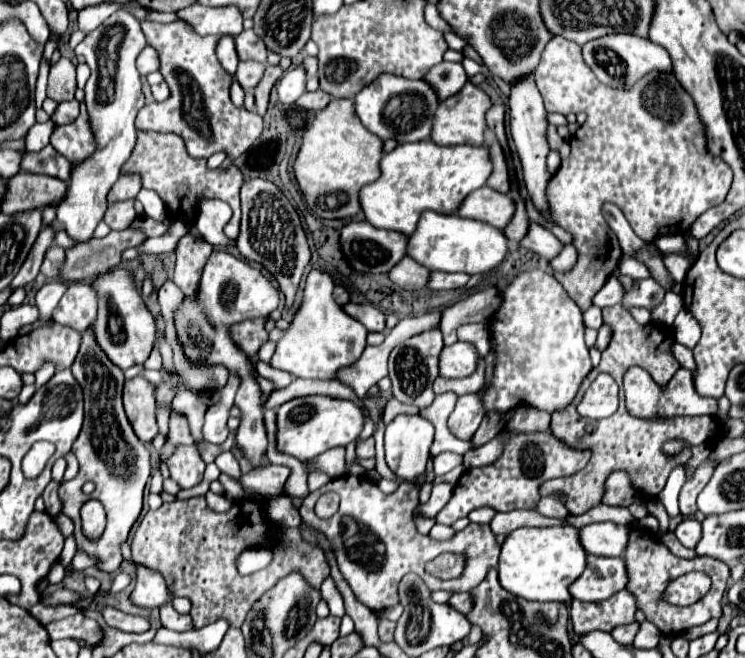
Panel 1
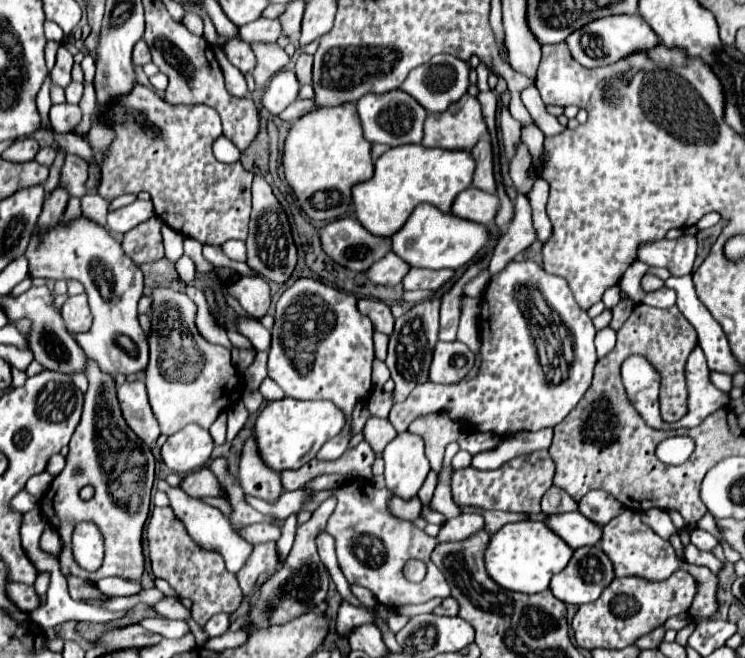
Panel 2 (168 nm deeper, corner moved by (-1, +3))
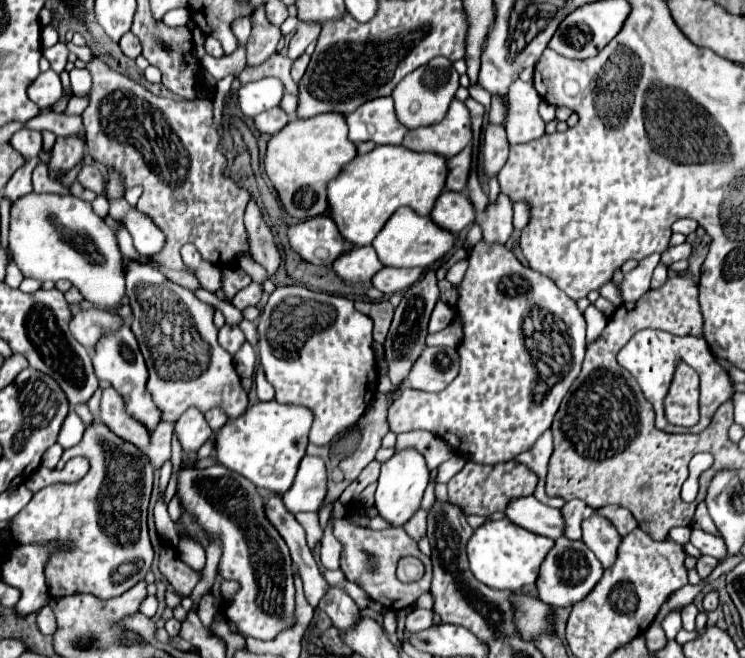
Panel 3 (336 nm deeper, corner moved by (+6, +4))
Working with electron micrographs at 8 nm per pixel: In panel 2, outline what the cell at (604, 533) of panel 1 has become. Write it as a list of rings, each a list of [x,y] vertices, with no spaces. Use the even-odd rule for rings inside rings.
[[[570,511],[570,513],[556,513],[548,515],[544,523],[558,535],[562,537],[572,549],[578,549],[582,545],[598,545],[602,527],[596,523],[590,523],[580,511]]]

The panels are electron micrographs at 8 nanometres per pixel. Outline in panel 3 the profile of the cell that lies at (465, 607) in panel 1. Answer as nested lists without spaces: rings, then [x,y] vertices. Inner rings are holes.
[[[415,608],[409,616],[407,616],[407,630],[425,630],[433,624],[433,610],[423,610],[423,608]]]

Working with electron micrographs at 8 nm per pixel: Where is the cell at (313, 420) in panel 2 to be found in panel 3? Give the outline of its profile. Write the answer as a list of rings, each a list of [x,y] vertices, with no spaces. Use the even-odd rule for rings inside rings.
[[[277,400],[259,402],[239,418],[227,422],[215,434],[215,458],[229,470],[245,476],[255,486],[283,494],[291,488],[299,462],[307,450],[307,434],[313,426],[313,412],[305,406],[281,404]]]

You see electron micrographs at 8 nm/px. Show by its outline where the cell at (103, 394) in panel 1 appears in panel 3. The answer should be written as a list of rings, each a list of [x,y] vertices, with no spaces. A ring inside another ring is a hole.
[[[95,420],[85,428],[83,440],[77,446],[63,452],[57,468],[63,468],[65,462],[73,456],[85,456],[91,462],[87,476],[75,484],[53,484],[33,494],[29,504],[13,518],[11,532],[19,544],[61,540],[71,546],[69,552],[63,552],[61,556],[53,556],[47,562],[45,578],[47,578],[49,594],[53,598],[71,596],[71,594],[93,594],[101,600],[109,600],[123,594],[137,582],[141,582],[149,572],[155,556],[147,534],[147,506],[153,488],[153,466],[137,446],[119,438],[101,420]]]

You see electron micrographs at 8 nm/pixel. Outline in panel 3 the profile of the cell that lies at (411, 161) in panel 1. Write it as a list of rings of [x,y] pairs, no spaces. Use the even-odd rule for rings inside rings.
[[[375,146],[375,150],[371,150],[369,154],[357,156],[353,162],[349,162],[349,166],[341,172],[341,176],[327,186],[331,216],[339,226],[339,232],[347,236],[347,240],[355,242],[355,246],[367,246],[373,242],[373,238],[379,234],[379,230],[385,226],[391,214],[401,206],[409,206],[417,214],[429,216],[439,194],[445,190],[445,182],[447,182],[445,156],[431,152],[411,152],[405,146]]]

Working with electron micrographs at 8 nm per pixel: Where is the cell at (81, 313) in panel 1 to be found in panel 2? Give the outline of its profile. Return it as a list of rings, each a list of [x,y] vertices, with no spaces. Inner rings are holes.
[[[76,295],[68,297],[68,301],[62,305],[62,317],[66,321],[66,327],[70,333],[84,333],[90,329],[92,323],[92,313],[88,307],[86,295]]]

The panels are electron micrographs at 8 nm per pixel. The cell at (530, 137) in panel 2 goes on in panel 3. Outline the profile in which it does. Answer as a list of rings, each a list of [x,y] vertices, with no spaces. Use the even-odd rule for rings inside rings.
[[[516,80],[509,88],[509,111],[505,119],[505,130],[509,144],[521,144],[535,140],[545,134],[545,123],[538,114],[541,97],[533,81],[526,85]]]

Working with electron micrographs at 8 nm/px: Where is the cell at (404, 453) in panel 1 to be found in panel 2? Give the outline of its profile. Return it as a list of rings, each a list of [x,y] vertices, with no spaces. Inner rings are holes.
[[[408,431],[398,433],[384,449],[384,479],[392,495],[410,501],[418,495],[430,465],[424,455],[424,441]]]

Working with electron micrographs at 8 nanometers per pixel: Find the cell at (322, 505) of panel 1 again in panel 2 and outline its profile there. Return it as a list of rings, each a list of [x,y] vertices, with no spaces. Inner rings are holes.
[[[332,495],[332,497],[328,497],[320,503],[320,507],[312,513],[312,519],[308,523],[298,525],[298,533],[296,533],[296,541],[294,541],[292,551],[288,553],[280,571],[270,579],[270,583],[266,583],[262,587],[262,595],[256,603],[256,607],[252,609],[252,629],[250,629],[250,633],[256,631],[256,629],[270,627],[270,625],[288,623],[288,621],[304,615],[306,611],[316,609],[316,603],[324,601],[330,577],[326,573],[324,563],[318,557],[316,537],[326,529],[326,523],[328,523],[330,515],[334,513],[334,507],[336,507],[336,499]]]

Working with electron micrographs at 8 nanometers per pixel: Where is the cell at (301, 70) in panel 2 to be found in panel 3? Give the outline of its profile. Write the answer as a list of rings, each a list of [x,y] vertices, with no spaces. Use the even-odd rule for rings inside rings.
[[[303,54],[303,56],[299,56],[299,58],[293,62],[293,68],[291,68],[291,78],[293,78],[295,82],[299,82],[299,80],[301,80],[301,76],[305,74],[305,68],[307,68],[310,58],[311,57],[308,54]]]

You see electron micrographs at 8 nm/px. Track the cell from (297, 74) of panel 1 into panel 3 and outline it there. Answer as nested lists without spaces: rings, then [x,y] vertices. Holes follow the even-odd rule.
[[[273,76],[249,82],[239,88],[239,106],[247,118],[253,118],[263,110],[277,106],[283,98],[283,92],[283,82]]]

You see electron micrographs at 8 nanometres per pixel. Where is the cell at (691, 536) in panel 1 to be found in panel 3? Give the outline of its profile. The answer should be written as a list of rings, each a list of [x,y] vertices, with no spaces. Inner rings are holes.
[[[693,530],[691,544],[695,548],[699,548],[701,554],[709,554],[713,558],[725,558],[727,556],[727,548],[725,548],[723,538],[713,536],[713,534],[707,534],[703,530]]]

